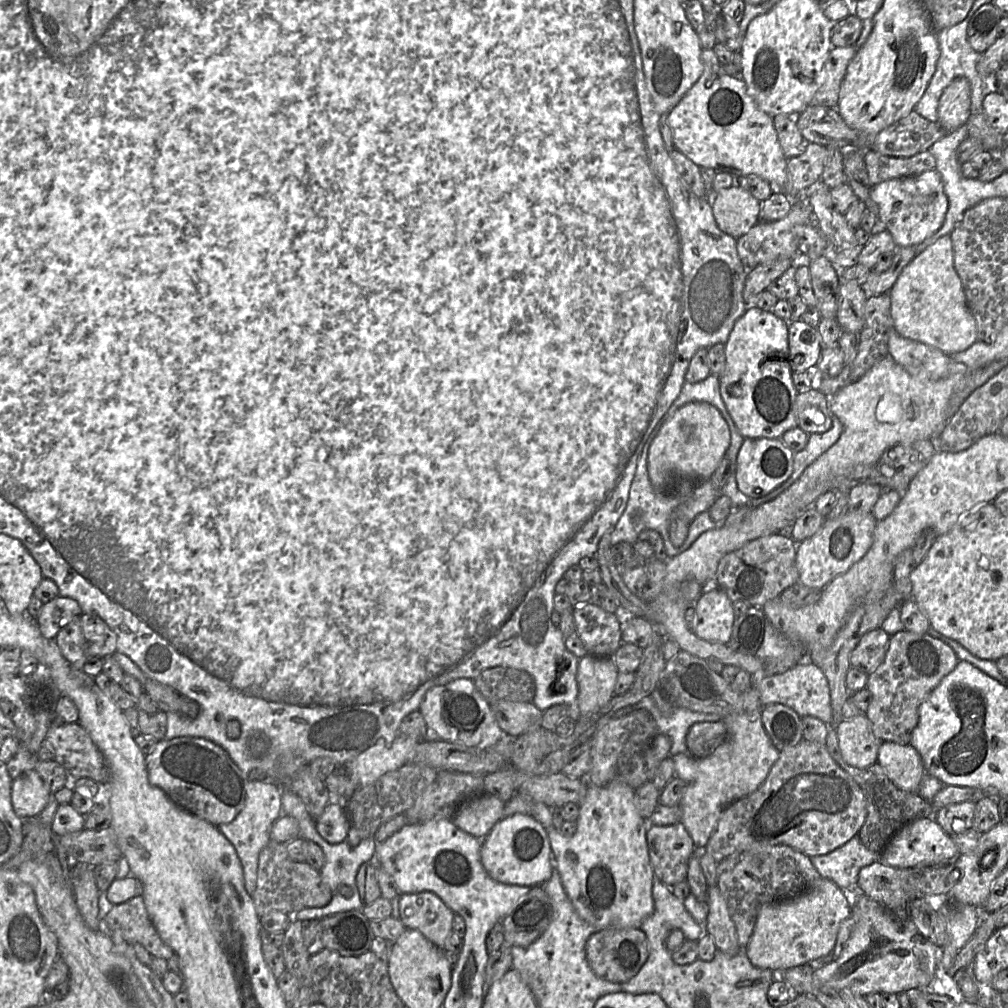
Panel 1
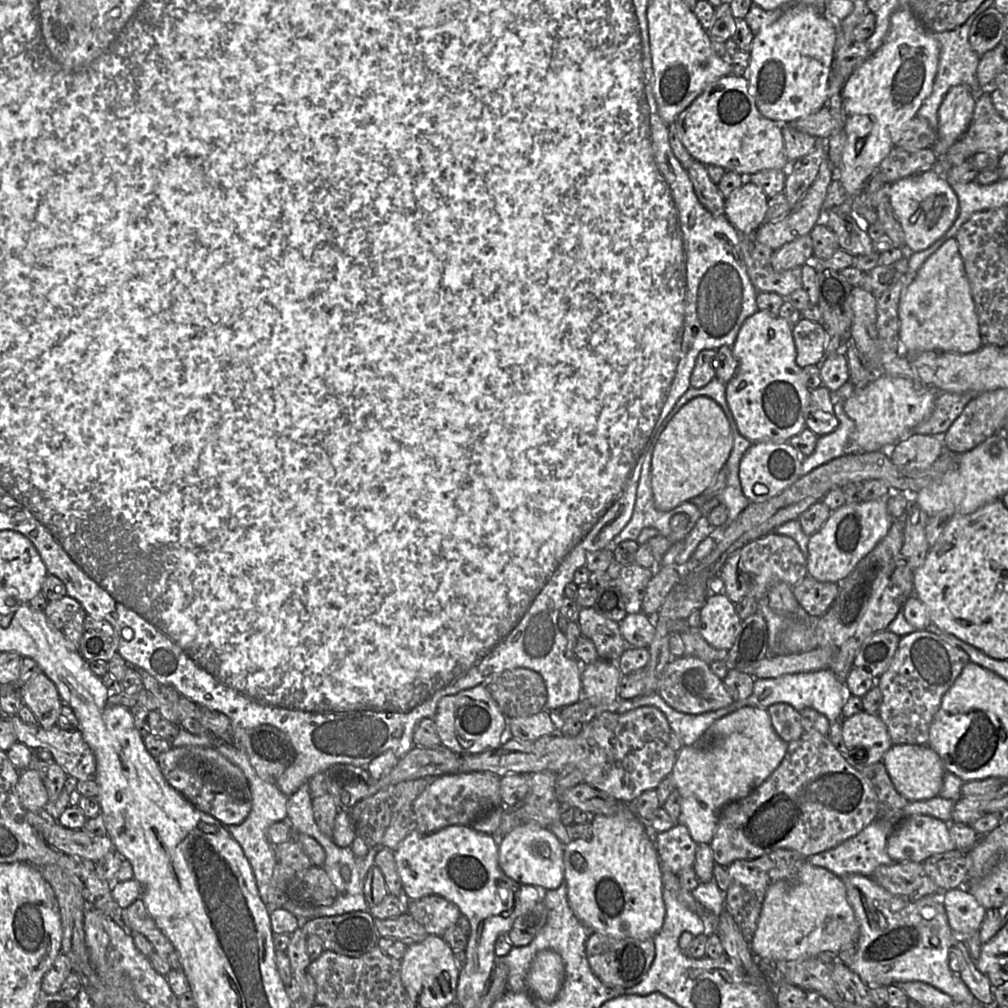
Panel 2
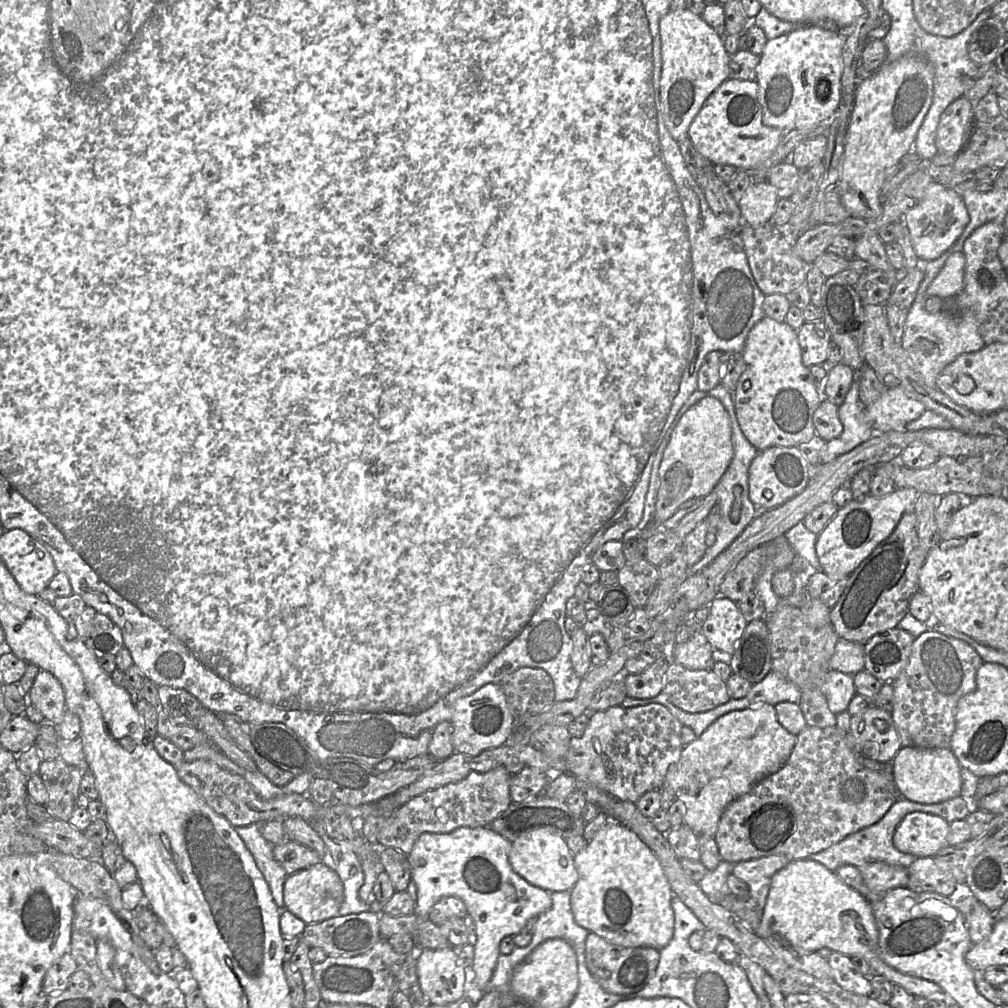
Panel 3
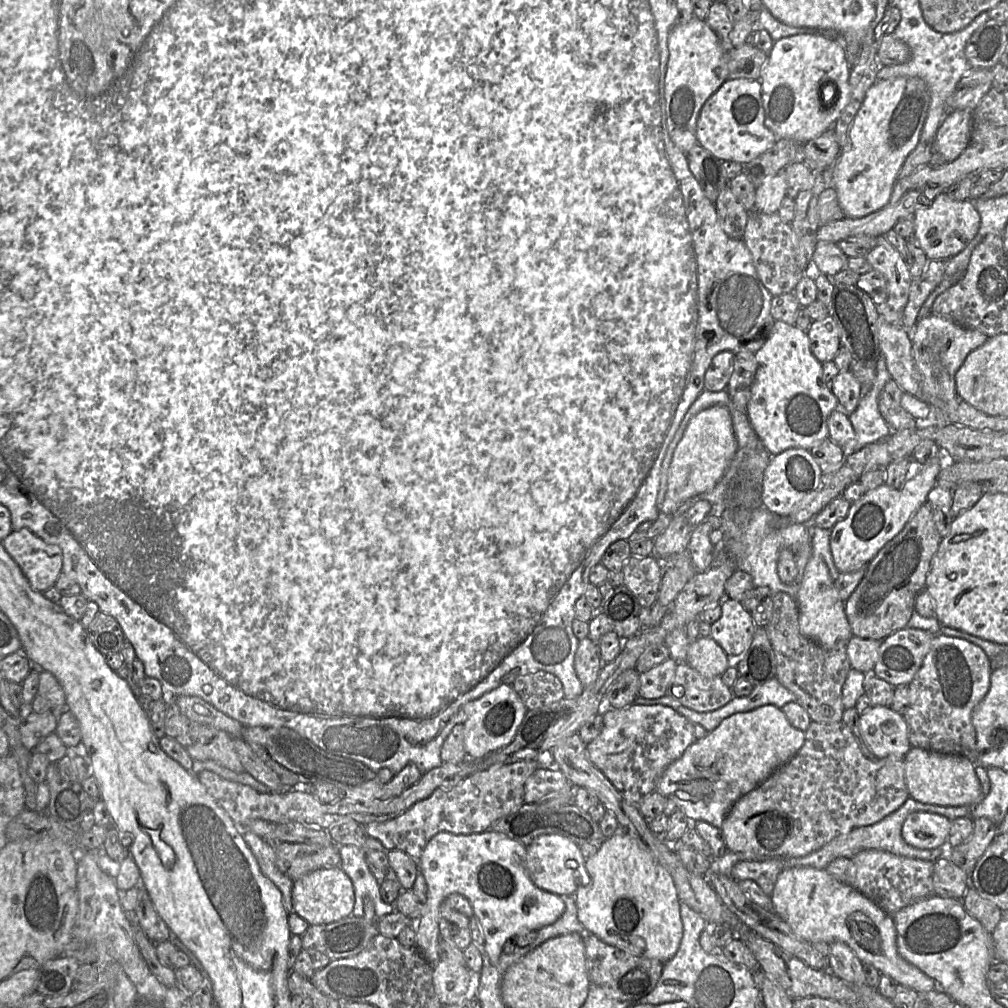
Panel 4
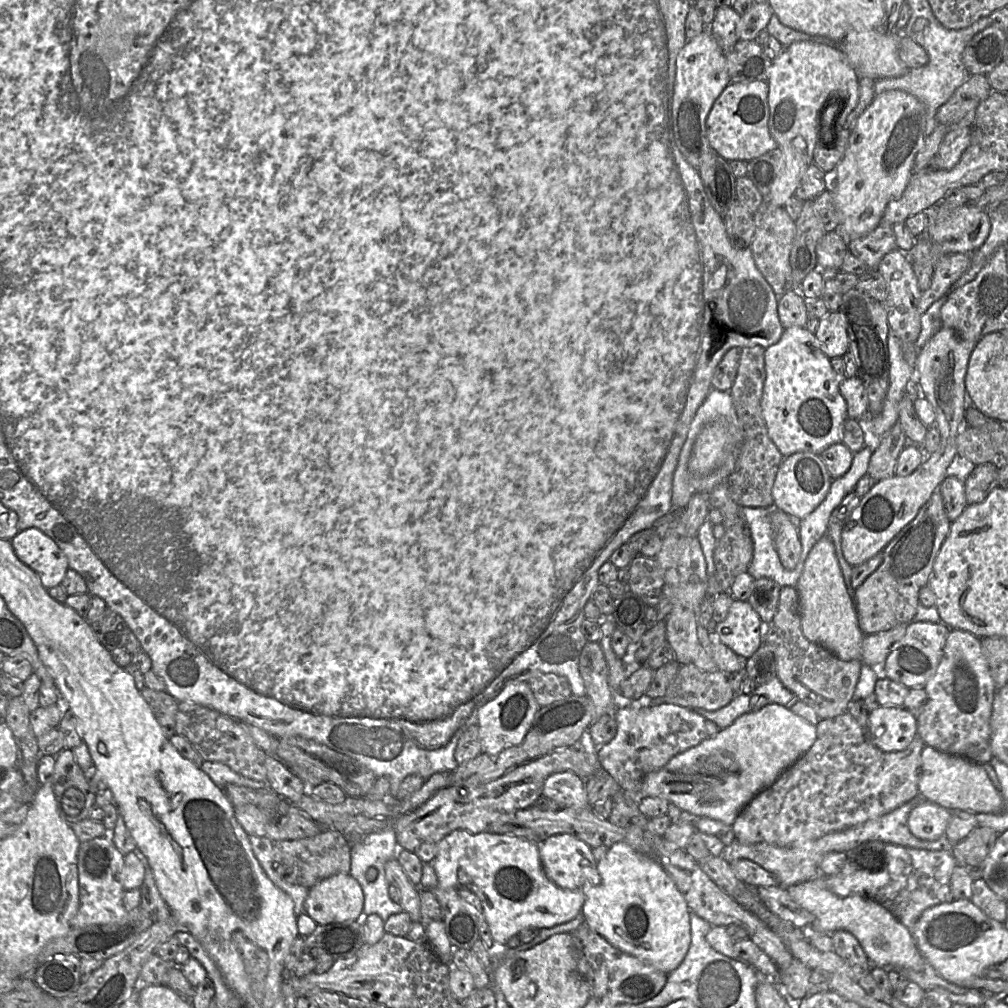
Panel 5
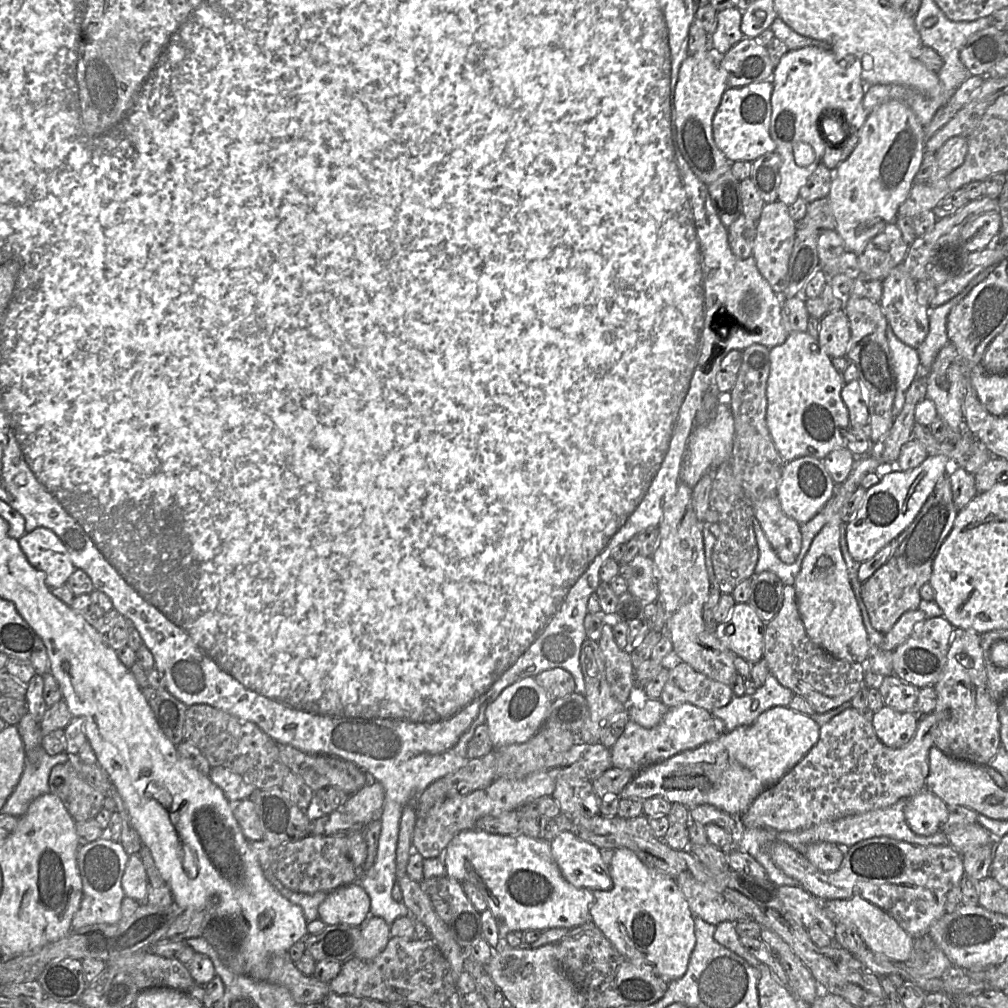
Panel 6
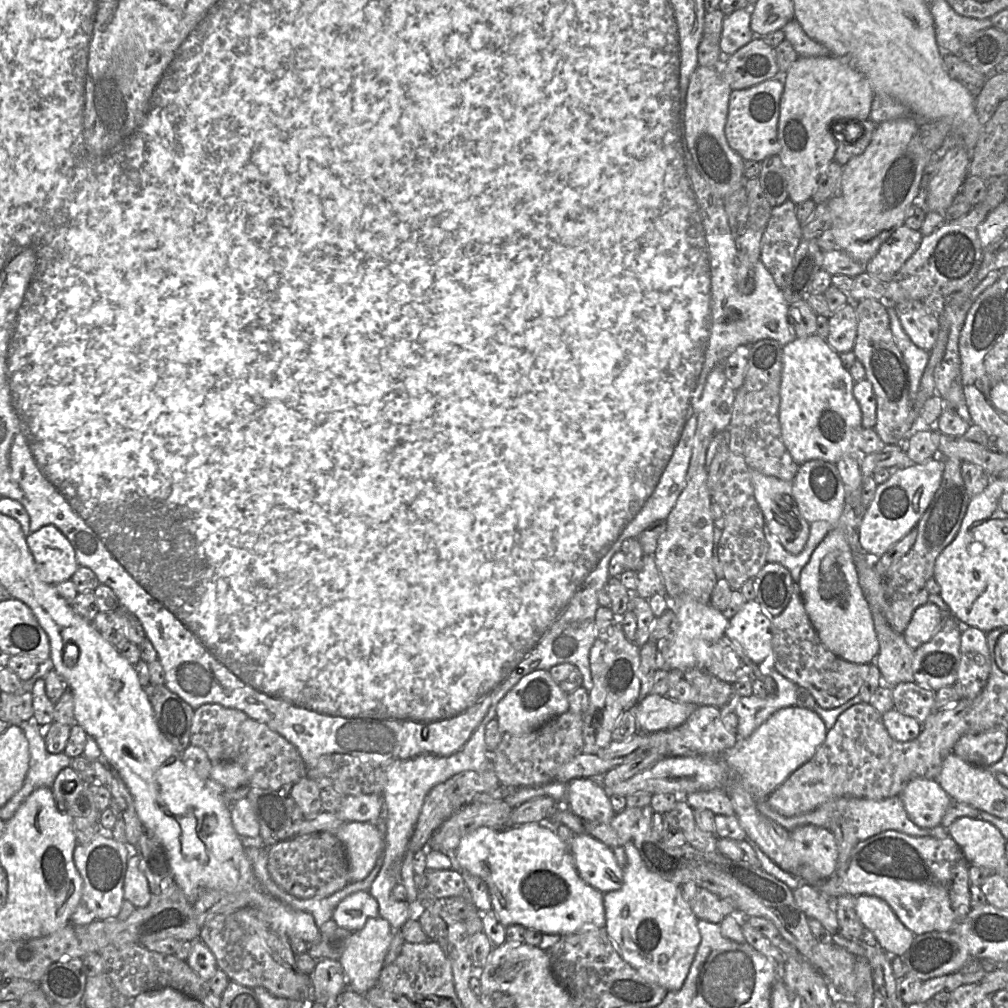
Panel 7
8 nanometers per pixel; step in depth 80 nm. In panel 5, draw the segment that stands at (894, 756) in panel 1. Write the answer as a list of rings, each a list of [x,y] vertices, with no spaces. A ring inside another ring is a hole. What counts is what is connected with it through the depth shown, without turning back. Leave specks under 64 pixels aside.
[[[925,746],[921,753],[918,782],[919,795],[950,810],[966,810],[974,813],[998,813],[1004,807],[1000,789],[989,778],[983,763],[964,757],[943,753]]]

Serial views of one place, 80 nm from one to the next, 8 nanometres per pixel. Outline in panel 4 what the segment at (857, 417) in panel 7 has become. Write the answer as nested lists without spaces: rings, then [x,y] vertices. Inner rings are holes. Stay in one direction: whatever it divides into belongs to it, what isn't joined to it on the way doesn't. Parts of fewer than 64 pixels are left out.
[[[775,321],[765,343],[755,352],[757,370],[746,415],[756,436],[772,454],[787,449],[810,450],[829,438],[828,418],[839,402],[823,377],[822,363],[811,351],[807,333]]]

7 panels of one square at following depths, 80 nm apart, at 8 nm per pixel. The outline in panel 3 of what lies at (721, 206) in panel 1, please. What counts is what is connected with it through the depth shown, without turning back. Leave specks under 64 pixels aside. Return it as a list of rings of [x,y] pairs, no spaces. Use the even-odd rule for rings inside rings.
[[[766,180],[752,183],[738,200],[742,219],[750,226],[760,226],[772,217],[779,196]]]

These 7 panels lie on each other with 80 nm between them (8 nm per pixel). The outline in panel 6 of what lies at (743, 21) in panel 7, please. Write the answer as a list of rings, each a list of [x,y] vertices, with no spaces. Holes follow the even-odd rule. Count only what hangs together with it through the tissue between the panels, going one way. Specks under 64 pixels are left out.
[[[738,8],[718,12],[717,27],[711,36],[711,47],[716,53],[726,54],[744,38],[741,31],[742,16],[743,13]]]

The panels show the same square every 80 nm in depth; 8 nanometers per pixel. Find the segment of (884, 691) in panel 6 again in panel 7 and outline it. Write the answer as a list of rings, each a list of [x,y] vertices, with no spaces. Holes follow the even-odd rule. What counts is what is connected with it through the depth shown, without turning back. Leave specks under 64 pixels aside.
[[[903,682],[892,687],[894,709],[923,724],[935,711],[935,692],[915,682]]]

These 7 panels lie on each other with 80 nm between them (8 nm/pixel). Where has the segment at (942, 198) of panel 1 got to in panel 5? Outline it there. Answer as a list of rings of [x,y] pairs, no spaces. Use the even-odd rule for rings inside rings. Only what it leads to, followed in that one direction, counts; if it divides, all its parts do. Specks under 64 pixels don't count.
[[[969,203],[956,208],[937,204],[923,213],[929,216],[925,235],[939,244],[944,254],[971,254],[990,233],[988,214]]]

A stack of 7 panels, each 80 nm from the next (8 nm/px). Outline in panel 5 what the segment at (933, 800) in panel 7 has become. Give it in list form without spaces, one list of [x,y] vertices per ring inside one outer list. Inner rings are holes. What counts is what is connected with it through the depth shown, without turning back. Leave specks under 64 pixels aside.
[[[926,800],[911,810],[908,826],[915,837],[933,841],[945,835],[951,816],[950,809]]]

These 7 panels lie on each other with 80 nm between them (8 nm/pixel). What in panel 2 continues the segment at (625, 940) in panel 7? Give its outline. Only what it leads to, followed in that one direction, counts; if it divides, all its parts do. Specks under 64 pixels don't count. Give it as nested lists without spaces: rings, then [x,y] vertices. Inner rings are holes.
[[[592,815],[591,834],[585,839],[572,839],[564,845],[564,883],[567,900],[576,917],[585,925],[617,939],[652,939],[663,927],[665,904],[660,860],[654,843],[637,818]]]

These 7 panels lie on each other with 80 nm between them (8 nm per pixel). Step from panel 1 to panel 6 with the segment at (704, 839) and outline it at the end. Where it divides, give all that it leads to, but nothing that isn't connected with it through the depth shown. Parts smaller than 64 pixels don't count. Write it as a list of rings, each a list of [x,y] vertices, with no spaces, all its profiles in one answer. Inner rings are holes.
[[[776,706],[762,713],[757,720],[747,726],[739,726],[725,732],[711,742],[697,748],[680,752],[667,760],[650,765],[620,791],[620,798],[645,800],[662,796],[672,804],[680,803],[690,808],[710,804],[728,814],[739,817],[766,788],[777,783],[787,772],[799,763],[820,738],[821,726],[813,717],[791,709],[789,706]]]

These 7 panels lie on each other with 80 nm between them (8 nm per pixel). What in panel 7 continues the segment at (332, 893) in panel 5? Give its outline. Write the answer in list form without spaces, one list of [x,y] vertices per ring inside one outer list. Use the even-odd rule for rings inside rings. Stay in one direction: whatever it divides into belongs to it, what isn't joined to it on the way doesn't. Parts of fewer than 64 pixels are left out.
[[[358,891],[345,897],[335,908],[332,916],[339,927],[351,932],[361,930],[368,919],[379,916],[378,902],[368,891]]]

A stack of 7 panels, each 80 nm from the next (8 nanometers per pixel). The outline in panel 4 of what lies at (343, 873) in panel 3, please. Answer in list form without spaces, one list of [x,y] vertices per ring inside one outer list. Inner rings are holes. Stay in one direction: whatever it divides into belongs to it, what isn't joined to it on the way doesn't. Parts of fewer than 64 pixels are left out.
[[[367,835],[362,847],[354,845],[338,846],[341,857],[340,868],[349,876],[353,884],[355,904],[352,915],[356,917],[364,916],[363,899],[365,897],[369,897],[373,902],[375,914],[379,919],[394,912],[394,906],[382,900],[380,884],[370,873],[365,857],[365,853],[368,849],[385,852],[389,850],[387,850],[379,840]]]

